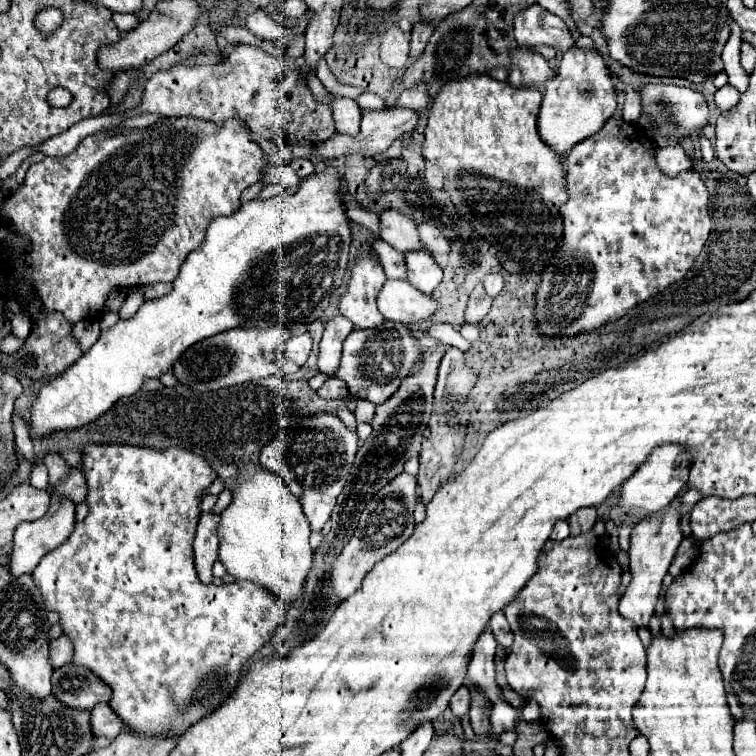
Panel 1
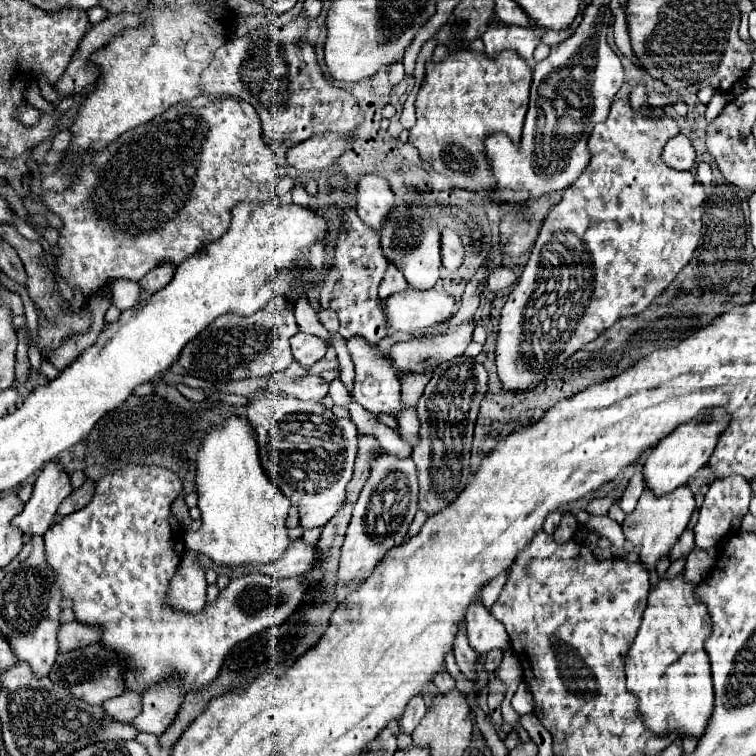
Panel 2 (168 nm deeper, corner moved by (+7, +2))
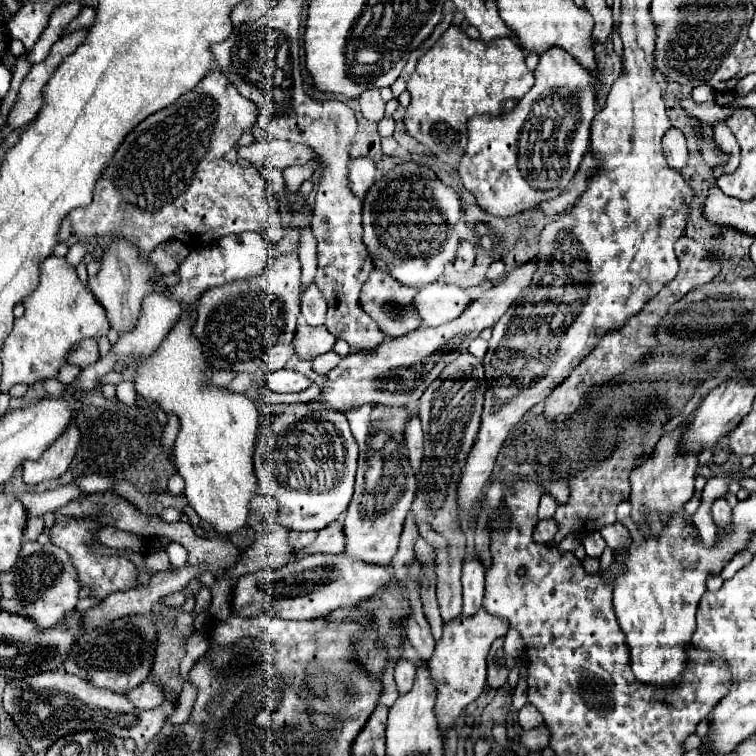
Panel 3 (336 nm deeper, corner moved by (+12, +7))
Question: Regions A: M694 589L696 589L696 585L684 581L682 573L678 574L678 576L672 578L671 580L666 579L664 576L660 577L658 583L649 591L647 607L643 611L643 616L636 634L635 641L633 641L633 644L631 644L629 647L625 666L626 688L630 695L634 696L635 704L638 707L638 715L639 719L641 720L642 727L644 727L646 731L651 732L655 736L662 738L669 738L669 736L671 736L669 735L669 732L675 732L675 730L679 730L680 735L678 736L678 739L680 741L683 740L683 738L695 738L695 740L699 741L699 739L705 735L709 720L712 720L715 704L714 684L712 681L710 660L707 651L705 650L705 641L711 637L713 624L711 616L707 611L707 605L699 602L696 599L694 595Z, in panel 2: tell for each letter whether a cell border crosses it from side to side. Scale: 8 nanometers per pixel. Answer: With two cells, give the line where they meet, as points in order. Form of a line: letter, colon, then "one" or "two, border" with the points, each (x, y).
A: one

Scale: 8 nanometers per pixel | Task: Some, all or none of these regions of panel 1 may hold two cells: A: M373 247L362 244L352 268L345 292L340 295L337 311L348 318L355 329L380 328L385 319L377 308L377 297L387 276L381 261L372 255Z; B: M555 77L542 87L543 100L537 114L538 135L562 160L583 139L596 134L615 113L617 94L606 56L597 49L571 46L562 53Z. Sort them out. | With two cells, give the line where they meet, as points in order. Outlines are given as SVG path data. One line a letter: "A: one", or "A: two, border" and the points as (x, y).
A: one
B: one

